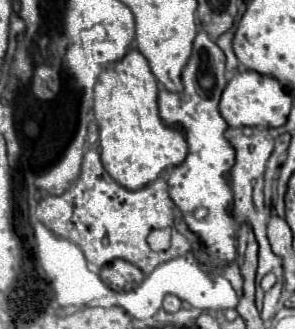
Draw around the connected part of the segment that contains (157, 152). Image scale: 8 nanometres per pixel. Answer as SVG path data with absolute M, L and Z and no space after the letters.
M130 49L120 61L108 65L94 85L94 115L100 127L104 169L126 189L152 183L164 169L180 165L188 153L184 131L166 125L158 115L158 81L142 53Z

